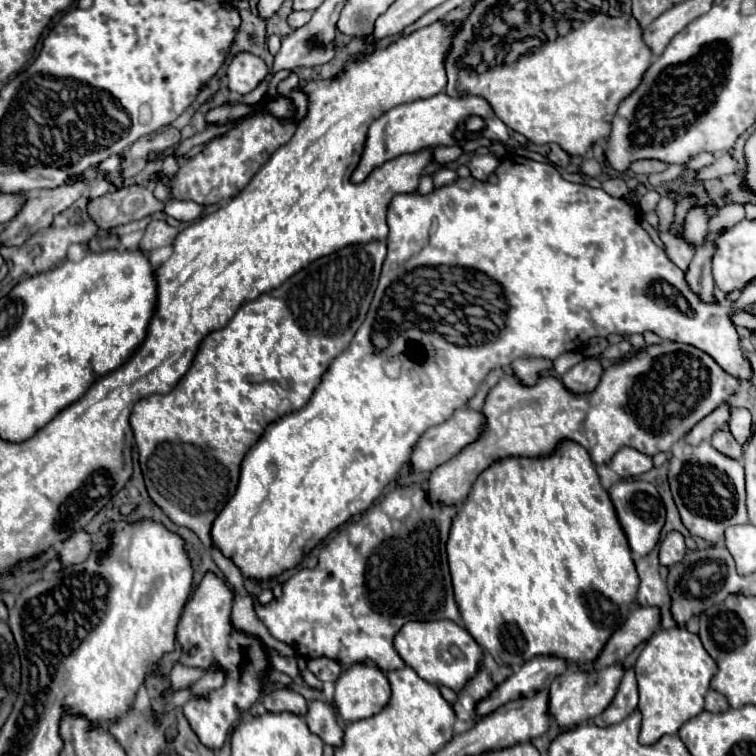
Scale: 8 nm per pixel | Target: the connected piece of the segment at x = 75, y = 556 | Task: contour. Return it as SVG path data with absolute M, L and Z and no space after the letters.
M83 530L75 532L71 538L67 538L59 548L59 560L65 566L81 564L87 558L87 552L91 552L91 536Z

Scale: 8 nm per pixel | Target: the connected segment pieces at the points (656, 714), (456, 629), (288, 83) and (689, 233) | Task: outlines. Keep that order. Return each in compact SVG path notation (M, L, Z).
M685 628L659 630L645 644L635 662L639 712L643 714L639 742L651 746L665 734L677 734L687 720L695 718L703 710L703 698L709 690L709 682L715 672L715 660L707 656L697 634L691 634Z
M453 620L407 622L395 636L395 648L405 664L415 668L415 672L427 682L435 686L449 686L455 692L463 690L465 684L475 676L475 672L479 672L483 660L483 648L465 628L461 628Z
M293 73L293 77L288 77L278 84L277 91L280 95L287 96L297 88L298 83L298 76Z
M709 204L707 210L701 210L701 208L695 208L695 210L689 210L687 218L685 218L685 232L683 236L693 242L695 246L699 246L705 236L707 236L707 222L709 218L717 212L717 208L713 204Z

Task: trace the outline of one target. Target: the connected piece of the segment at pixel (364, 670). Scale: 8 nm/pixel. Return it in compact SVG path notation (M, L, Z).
M353 664L335 682L333 708L345 724L381 712L391 696L391 686L377 666Z

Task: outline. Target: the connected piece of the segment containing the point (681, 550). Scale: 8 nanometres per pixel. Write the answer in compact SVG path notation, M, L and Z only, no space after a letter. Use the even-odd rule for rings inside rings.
M669 532L665 536L665 540L661 542L661 548L659 548L659 560L663 566L671 566L671 564L677 564L679 560L683 560L683 556L687 554L687 546L685 546L685 540L679 532Z

